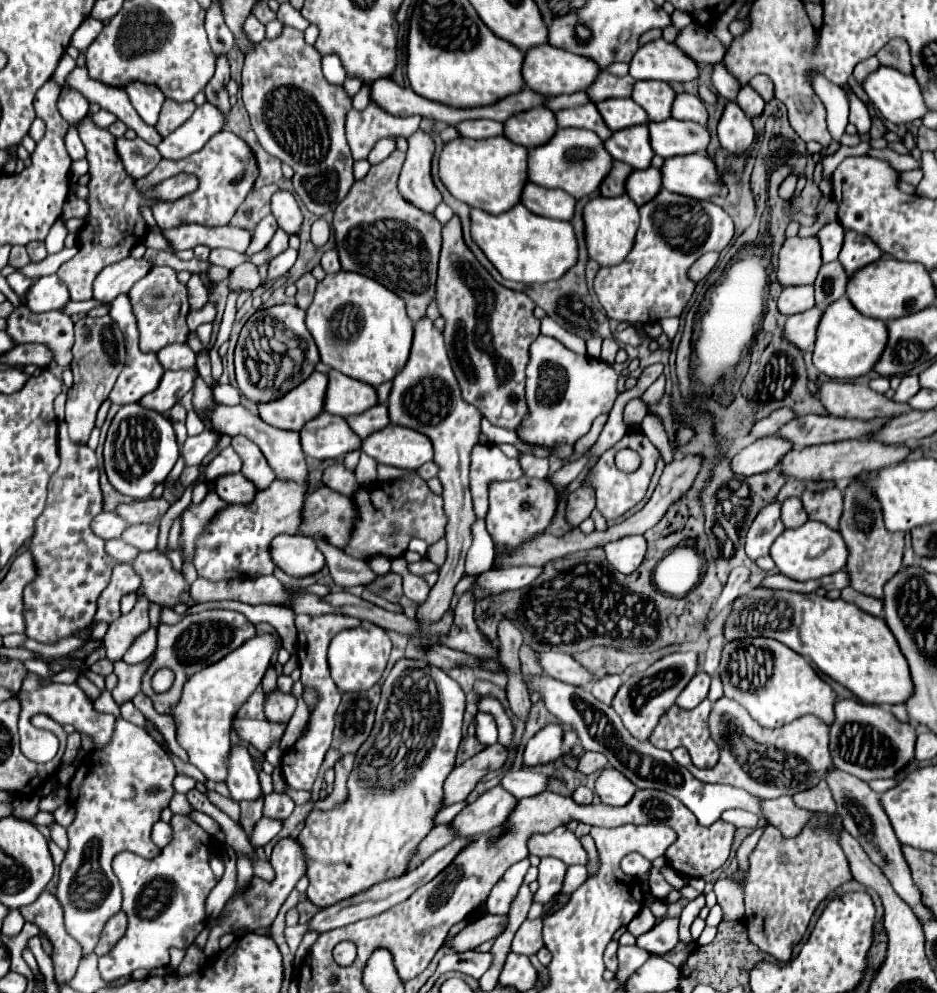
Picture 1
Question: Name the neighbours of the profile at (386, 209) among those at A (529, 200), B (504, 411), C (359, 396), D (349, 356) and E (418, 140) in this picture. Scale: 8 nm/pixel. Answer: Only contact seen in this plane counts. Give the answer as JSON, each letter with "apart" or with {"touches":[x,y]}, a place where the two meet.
{"A":"apart","B":{"touches":[438,263]},"C":"apart","D":{"touches":[385,287]},"E":{"touches":[403,196]}}

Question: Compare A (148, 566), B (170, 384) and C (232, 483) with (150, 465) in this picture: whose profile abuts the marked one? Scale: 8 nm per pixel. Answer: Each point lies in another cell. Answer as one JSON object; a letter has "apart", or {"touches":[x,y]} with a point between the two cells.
{"A":"apart","B":{"touches":[152,409]},"C":"apart"}

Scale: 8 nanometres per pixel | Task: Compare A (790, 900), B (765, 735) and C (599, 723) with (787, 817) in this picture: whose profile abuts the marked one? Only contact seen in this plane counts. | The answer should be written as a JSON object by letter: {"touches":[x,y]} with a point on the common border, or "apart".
{"A":{"touches":[796,835]},"B":{"touches":[777,797]},"C":{"touches":[762,810]}}

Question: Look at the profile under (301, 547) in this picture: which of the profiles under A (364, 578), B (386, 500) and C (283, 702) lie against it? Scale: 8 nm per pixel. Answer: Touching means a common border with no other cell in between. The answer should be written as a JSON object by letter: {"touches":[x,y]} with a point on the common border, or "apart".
{"A":{"touches":[320,550]},"B":"apart","C":"apart"}

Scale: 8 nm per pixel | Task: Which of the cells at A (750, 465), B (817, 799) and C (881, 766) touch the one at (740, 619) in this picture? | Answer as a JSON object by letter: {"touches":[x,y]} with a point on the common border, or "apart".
{"A":"apart","B":"apart","C":{"touches":[871,703]}}

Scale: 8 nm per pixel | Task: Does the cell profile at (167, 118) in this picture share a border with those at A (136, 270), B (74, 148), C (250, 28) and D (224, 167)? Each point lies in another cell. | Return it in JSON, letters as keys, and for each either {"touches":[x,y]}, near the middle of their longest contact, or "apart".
{"A":"apart","B":"apart","C":"apart","D":"apart"}

